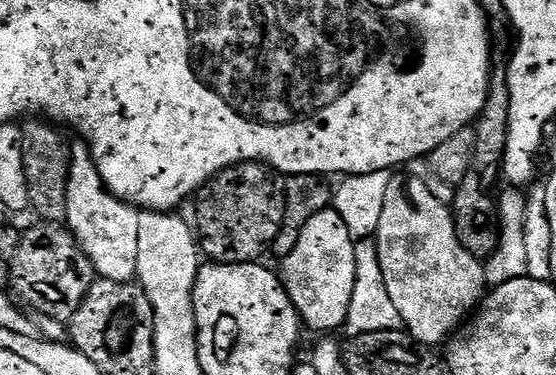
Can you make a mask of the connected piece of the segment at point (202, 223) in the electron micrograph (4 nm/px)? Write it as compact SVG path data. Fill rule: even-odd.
M259 162L234 164L226 171L218 172L211 184L199 193L196 202L194 224L198 229L203 255L217 264L254 264L263 261L263 256L272 252L272 244L283 230L290 212L288 200L281 193L279 172L272 165Z

